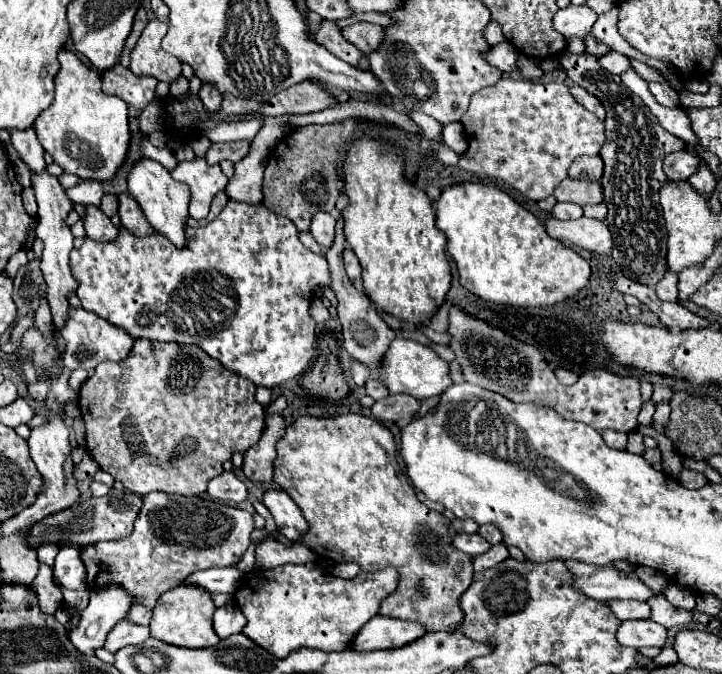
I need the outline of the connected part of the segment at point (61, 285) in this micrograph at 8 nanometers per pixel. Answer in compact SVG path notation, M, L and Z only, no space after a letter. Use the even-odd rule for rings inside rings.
M48 171L32 175L32 189L34 189L34 195L36 195L38 217L40 217L40 225L36 227L36 237L44 241L44 255L42 255L42 261L40 261L40 269L44 273L46 285L48 285L46 297L48 297L48 303L50 303L50 309L52 309L52 323L58 331L68 321L68 311L70 311L68 295L78 289L78 281L74 279L74 275L70 271L70 251L72 251L74 235L64 221L68 211L72 211L74 203L66 197L66 189L60 185L58 177L50 175Z

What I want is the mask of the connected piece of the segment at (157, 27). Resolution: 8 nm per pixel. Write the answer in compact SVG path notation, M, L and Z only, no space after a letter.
M158 19L146 25L130 57L130 71L134 75L148 75L166 83L172 83L180 77L182 63L174 55L164 53L160 47L166 31L168 25Z

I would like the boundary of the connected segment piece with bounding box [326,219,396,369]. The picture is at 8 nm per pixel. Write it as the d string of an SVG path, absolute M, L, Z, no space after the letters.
M338 219L338 223L336 223L336 241L328 249L326 261L328 261L330 273L332 273L332 291L338 297L338 317L340 317L340 323L342 323L342 329L344 329L342 331L342 341L344 341L344 349L348 351L348 355L352 359L356 359L356 361L360 361L360 363L364 363L366 367L372 369L372 365L376 365L376 361L380 361L380 357L384 357L384 353L388 351L388 345L392 343L396 333L392 329L388 329L384 319L378 315L376 307L372 305L372 301L368 297L364 297L364 293L360 293L350 283L350 279L344 271L342 251L344 251L344 235L342 235L342 219Z

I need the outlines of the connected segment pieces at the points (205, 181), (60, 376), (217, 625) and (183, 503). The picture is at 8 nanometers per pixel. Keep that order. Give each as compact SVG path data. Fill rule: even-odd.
M204 159L182 161L172 171L172 179L182 181L190 187L190 217L204 219L210 211L210 203L216 193L226 189L228 177L222 173L220 165L208 165Z
M56 361L56 365L48 371L48 377L52 379L52 385L48 389L48 397L46 397L46 409L48 413L44 415L46 423L40 427L34 427L30 437L28 437L28 445L30 445L30 457L36 463L40 475L44 477L44 489L40 493L40 497L36 499L34 505L30 505L28 509L24 509L22 513L18 513L16 517L8 519L2 523L2 533L4 535L12 535L18 529L30 527L36 521L60 511L60 509L70 509L72 505L76 505L76 501L80 499L80 491L76 487L76 479L72 475L74 471L74 463L72 463L72 447L68 441L68 427L64 423L64 405L66 403L76 403L78 401L78 393L74 389L70 389L68 379L70 379L70 369L64 369L64 365L60 365L60 361Z
M234 603L220 607L214 613L214 631L220 639L230 637L234 633L240 633L244 625L246 625L246 617L242 615L242 611Z
M148 493L130 537L82 547L82 561L88 573L86 579L90 589L100 589L100 579L106 575L106 585L118 583L134 593L140 605L154 609L158 597L180 585L180 579L186 575L200 569L236 565L250 545L252 531L252 515L244 509L212 499Z

